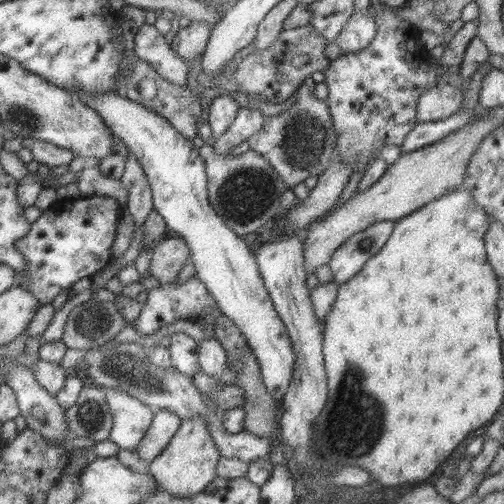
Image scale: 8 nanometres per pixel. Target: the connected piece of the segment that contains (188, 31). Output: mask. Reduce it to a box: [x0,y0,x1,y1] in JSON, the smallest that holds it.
[170,22,209,64]

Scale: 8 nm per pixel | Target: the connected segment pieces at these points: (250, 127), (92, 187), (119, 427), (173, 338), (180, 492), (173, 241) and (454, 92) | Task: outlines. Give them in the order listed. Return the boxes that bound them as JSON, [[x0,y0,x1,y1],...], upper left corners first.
[[210,106,265,156],[76,167,127,208],[104,389,152,451],[169,332,199,376],[148,416,220,498],[148,237,189,285],[416,83,463,122]]

